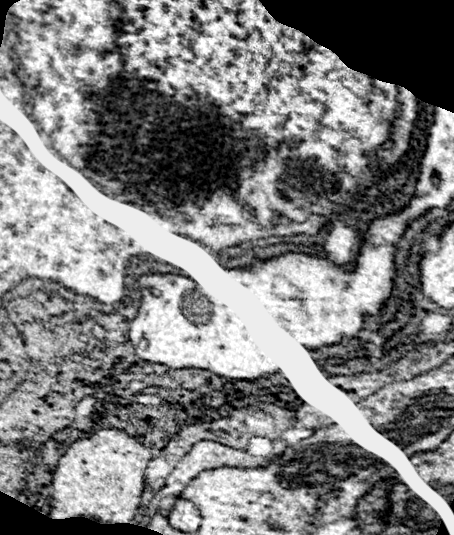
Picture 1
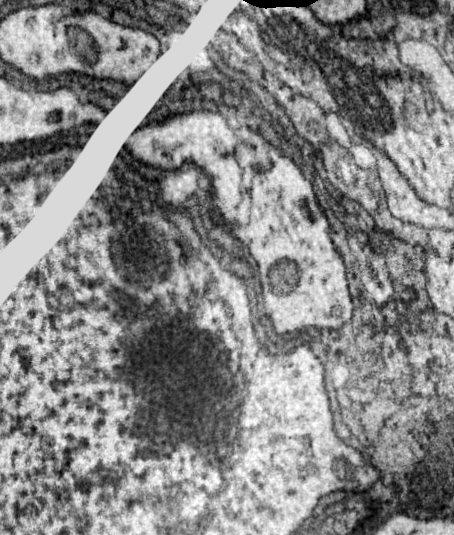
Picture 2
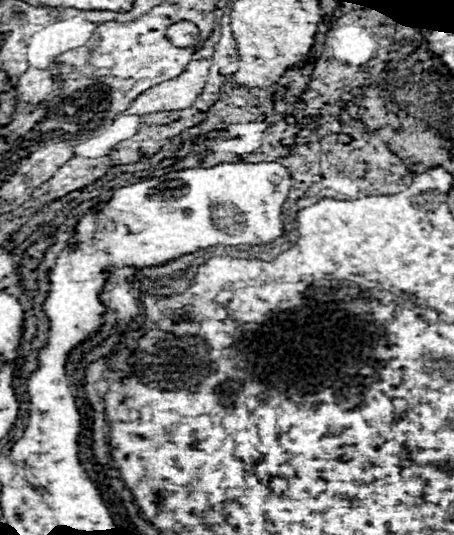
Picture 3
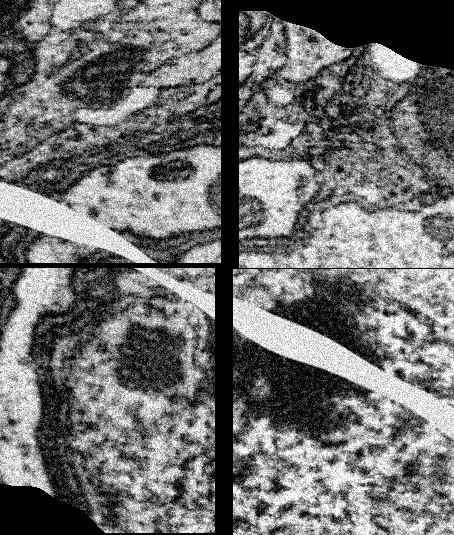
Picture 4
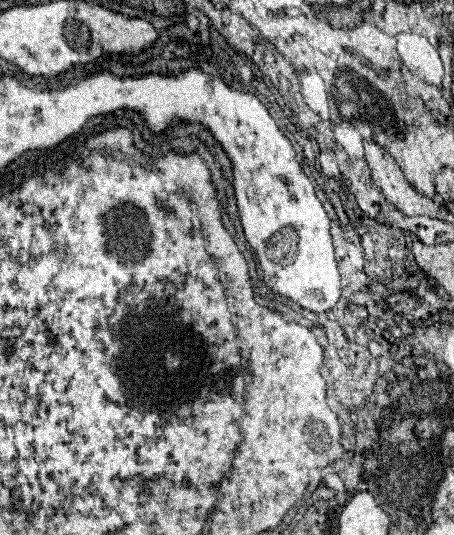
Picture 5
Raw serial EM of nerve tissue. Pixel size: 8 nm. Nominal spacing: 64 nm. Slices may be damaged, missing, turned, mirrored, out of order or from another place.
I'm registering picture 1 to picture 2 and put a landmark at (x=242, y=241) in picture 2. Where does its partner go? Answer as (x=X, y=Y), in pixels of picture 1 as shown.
(x=267, y=278)

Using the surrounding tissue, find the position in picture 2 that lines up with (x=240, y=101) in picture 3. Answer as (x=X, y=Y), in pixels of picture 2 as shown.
(x=409, y=264)

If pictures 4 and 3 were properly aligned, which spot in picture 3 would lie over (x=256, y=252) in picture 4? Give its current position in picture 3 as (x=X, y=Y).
(x=237, y=253)

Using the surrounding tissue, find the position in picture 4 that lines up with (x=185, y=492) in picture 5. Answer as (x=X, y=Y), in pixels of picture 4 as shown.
(x=437, y=369)

